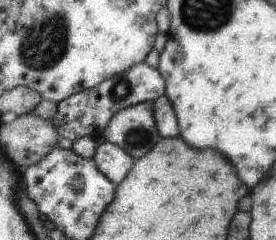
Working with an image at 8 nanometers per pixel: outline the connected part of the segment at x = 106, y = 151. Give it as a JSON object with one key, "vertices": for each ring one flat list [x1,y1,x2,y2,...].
{"vertices":[[99,139,93,158,96,166,115,185,119,185,133,167,135,158,124,152,117,144]]}

